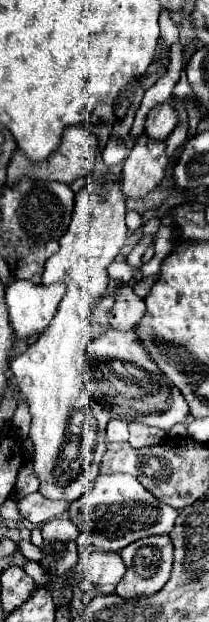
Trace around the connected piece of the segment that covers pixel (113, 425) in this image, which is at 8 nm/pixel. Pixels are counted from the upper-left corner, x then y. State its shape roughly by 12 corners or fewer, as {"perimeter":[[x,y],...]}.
{"perimeter":[[121,419],[107,425],[109,441],[127,441],[129,425]]}

